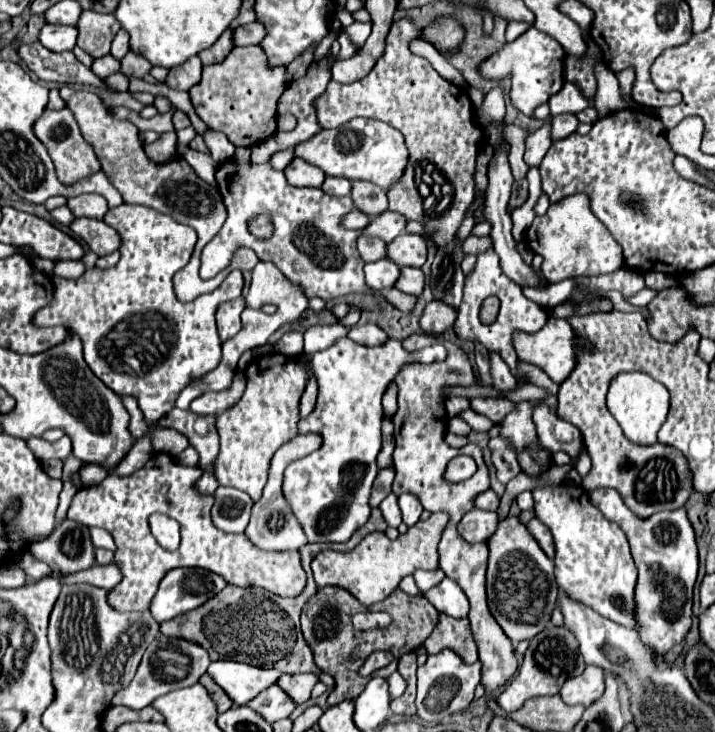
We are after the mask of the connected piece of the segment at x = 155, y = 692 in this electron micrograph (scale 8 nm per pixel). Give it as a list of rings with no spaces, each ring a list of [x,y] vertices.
[[[159,635],[145,651],[143,661],[137,669],[137,675],[133,677],[133,681],[115,693],[115,697],[111,699],[113,705],[127,705],[131,709],[143,709],[147,705],[151,705],[157,697],[181,689],[181,687],[191,687],[199,681],[199,677],[207,671],[209,667],[209,655],[201,645],[191,645],[183,639],[173,639],[173,637],[163,637]]]

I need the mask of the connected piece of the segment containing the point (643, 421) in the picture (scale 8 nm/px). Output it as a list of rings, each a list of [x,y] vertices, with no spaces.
[[[641,371],[617,373],[611,379],[606,404],[629,441],[639,443],[639,445],[653,445],[653,443],[657,443],[657,431],[661,429],[661,425],[667,419],[669,391],[665,385],[661,385],[647,373],[641,373]]]

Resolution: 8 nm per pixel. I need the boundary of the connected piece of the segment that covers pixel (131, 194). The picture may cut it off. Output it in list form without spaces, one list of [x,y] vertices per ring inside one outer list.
[[[65,85],[65,87],[61,87],[61,97],[65,99],[67,107],[71,107],[71,111],[75,113],[83,137],[87,137],[87,141],[93,145],[93,149],[95,149],[95,153],[101,161],[101,169],[107,173],[109,181],[115,185],[115,189],[119,189],[119,193],[123,195],[123,199],[127,203],[153,207],[153,209],[163,211],[165,215],[171,215],[175,221],[179,221],[183,225],[189,225],[197,231],[199,241],[195,245],[195,253],[193,253],[191,261],[173,279],[175,293],[177,293],[179,301],[193,301],[197,295],[203,295],[205,291],[215,289],[215,283],[221,283],[225,279],[227,271],[235,271],[235,269],[251,271],[259,263],[257,255],[249,255],[249,253],[235,255],[229,269],[221,271],[213,279],[203,281],[199,277],[201,251],[219,233],[219,229],[223,227],[223,219],[227,219],[227,209],[225,209],[225,203],[223,203],[223,197],[221,197],[219,189],[205,183],[203,179],[199,179],[197,173],[189,167],[189,163],[185,159],[173,159],[169,163],[155,165],[143,153],[143,145],[137,139],[137,127],[131,121],[115,119],[109,113],[109,107],[101,101],[101,97],[97,93],[85,91],[85,89],[77,91],[77,89]]]

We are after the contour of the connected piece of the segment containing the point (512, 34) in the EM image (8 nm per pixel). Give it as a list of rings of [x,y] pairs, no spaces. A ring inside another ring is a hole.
[[[511,21],[511,23],[507,23],[507,31],[505,31],[505,35],[507,35],[507,41],[515,41],[521,33],[525,33],[529,29],[529,25],[527,23],[517,23],[517,21]]]

